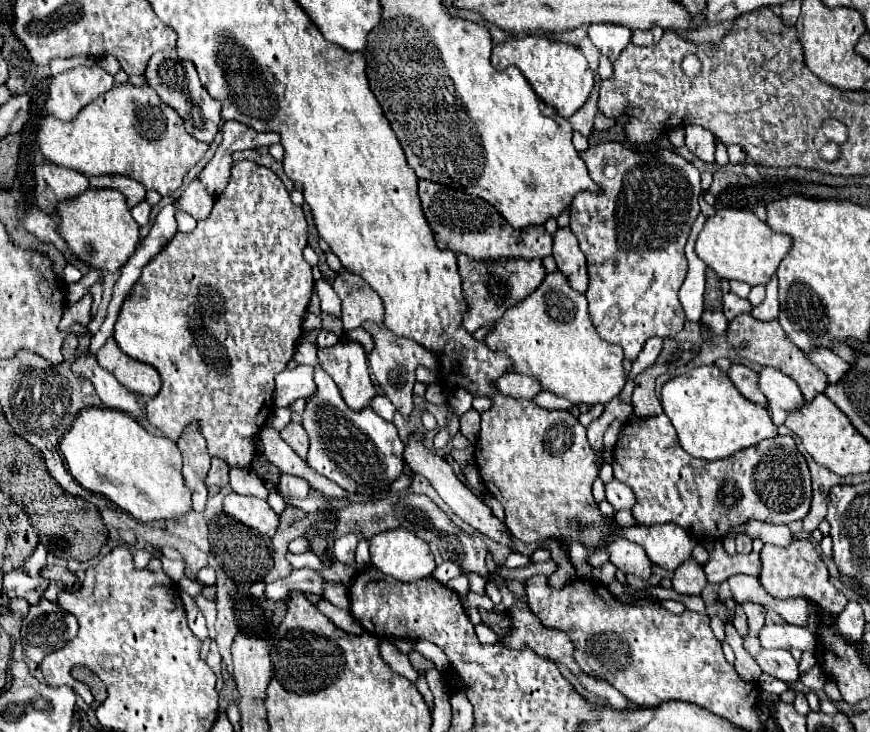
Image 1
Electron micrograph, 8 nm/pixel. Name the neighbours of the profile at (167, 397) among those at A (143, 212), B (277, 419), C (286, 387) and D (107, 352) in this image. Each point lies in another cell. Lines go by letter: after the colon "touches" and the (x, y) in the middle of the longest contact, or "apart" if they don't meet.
A: apart
B: touches (269, 416)
C: touches (274, 386)
D: touches (141, 361)

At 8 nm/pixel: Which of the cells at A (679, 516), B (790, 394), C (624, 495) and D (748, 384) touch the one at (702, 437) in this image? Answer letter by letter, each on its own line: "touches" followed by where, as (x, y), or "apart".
A: touches (703, 458)
B: touches (771, 418)
C: apart
D: touches (741, 393)

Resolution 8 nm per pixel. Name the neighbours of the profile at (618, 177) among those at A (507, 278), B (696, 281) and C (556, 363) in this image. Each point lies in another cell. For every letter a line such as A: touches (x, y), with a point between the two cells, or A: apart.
A: apart
B: touches (687, 268)
C: touches (597, 330)

